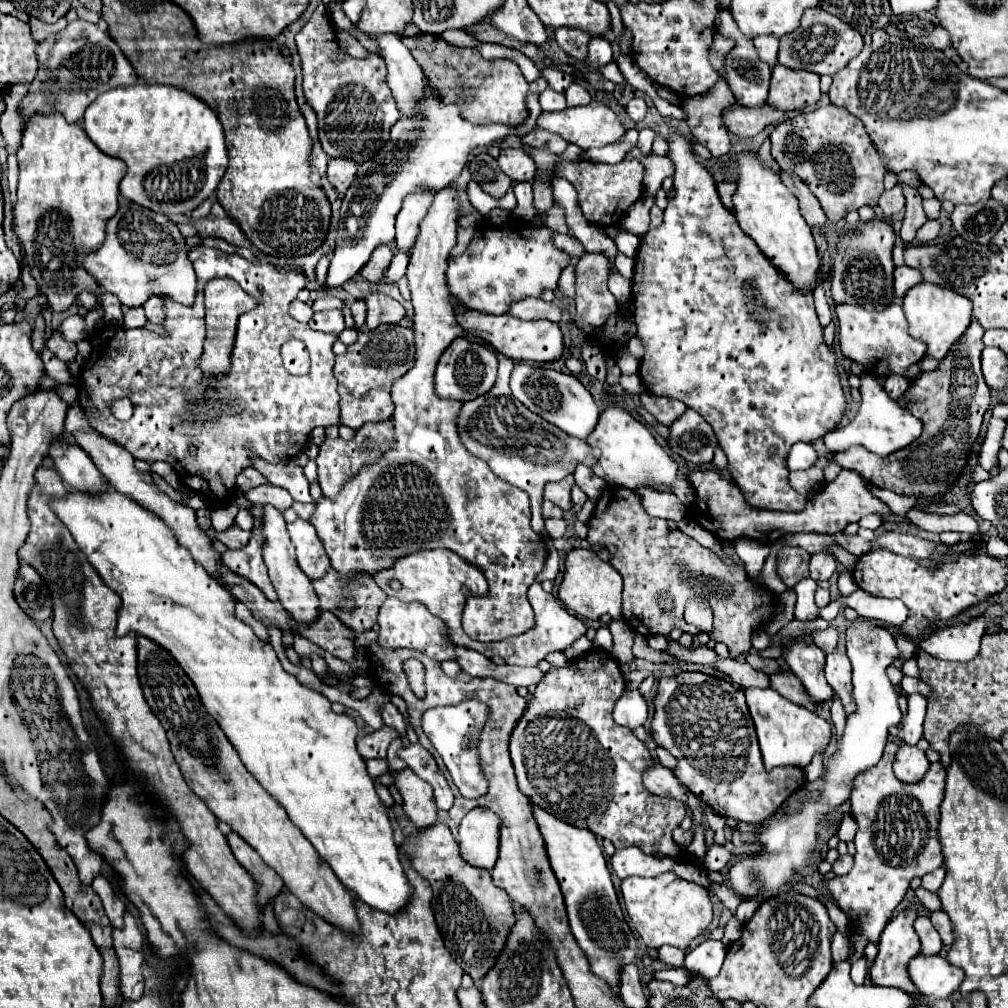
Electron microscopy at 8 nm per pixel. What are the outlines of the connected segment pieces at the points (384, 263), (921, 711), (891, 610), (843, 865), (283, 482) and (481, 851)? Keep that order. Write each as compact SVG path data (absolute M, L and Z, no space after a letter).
M383 245L383 247L377 247L375 249L375 255L371 255L371 263L367 263L367 267L363 267L361 275L367 279L367 281L381 281L391 265L391 257L393 257L393 249L389 245Z
M909 695L907 701L909 701L907 715L903 715L897 727L891 727L891 735L903 739L905 743L917 745L917 741L923 737L923 719L926 716L927 700L921 695Z
M857 589L853 595L843 599L843 605L853 607L859 617L865 619L879 619L885 621L887 625L899 627L907 619L907 607L899 599L881 599L881 597L871 597Z
M847 853L847 855L841 855L835 863L833 863L833 871L835 875L845 875L849 873L849 869L853 867L853 857Z
M251 455L251 465L265 475L265 479L271 485L279 485L283 489L287 489L293 497L293 501L299 503L311 503L311 495L309 495L309 481L303 475L303 469L291 461L283 461L277 465L271 465L267 461L263 461L257 455Z
M471 809L459 825L459 853L473 867L493 869L499 847L499 817L487 809Z

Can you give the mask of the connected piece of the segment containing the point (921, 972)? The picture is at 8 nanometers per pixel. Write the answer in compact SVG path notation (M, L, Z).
M917 955L909 963L909 979L927 999L947 999L963 983L963 971L951 967L943 955Z

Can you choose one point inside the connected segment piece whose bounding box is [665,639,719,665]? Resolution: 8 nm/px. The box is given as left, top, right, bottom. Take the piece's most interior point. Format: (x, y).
(701, 654)

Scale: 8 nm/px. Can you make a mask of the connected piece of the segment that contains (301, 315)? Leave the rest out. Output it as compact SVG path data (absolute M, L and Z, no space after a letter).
M295 299L295 301L291 301L291 315L293 315L297 321L307 323L307 321L311 319L311 315L313 315L313 309L311 309L305 301Z

